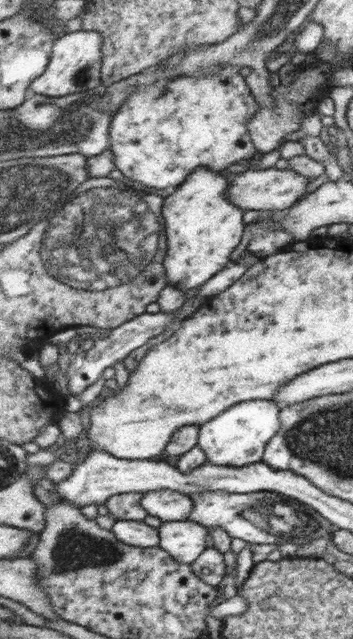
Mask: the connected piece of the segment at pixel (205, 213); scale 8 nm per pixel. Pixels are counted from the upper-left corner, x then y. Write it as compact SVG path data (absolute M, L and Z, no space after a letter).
M198 167L188 181L170 197L165 198L163 218L168 227L168 251L165 267L169 284L184 291L196 289L210 281L218 271L230 264L232 251L244 237L244 212L228 199L230 181L206 167Z

